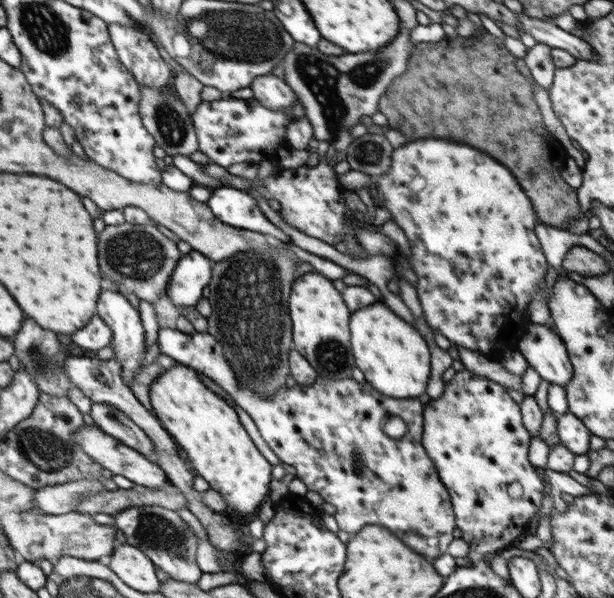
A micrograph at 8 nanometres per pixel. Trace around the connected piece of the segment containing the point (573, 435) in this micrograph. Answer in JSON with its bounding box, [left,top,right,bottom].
[557,413,590,454]

